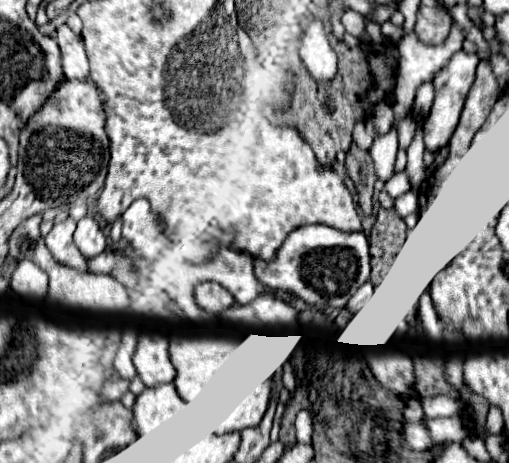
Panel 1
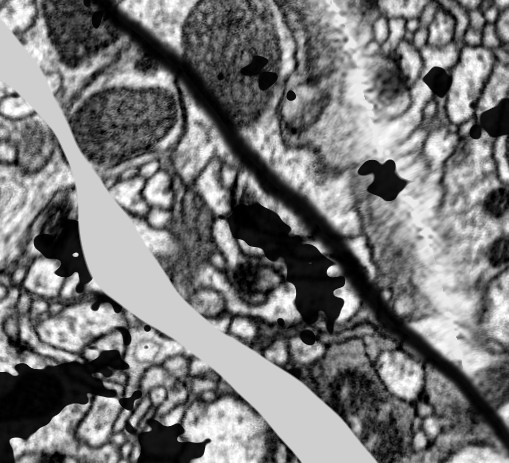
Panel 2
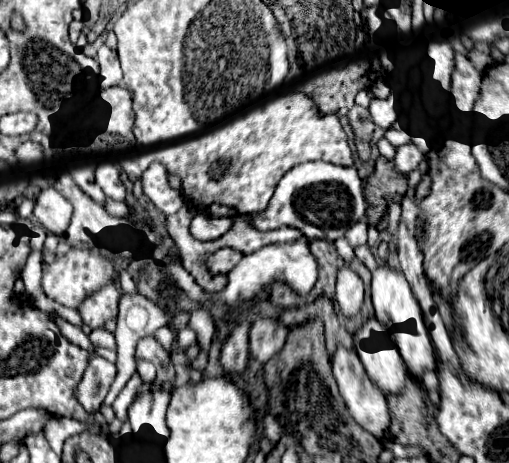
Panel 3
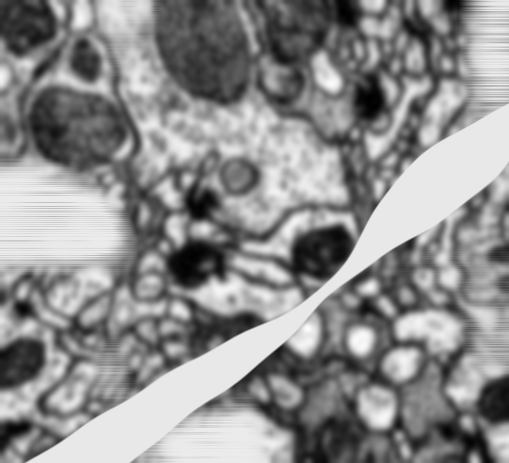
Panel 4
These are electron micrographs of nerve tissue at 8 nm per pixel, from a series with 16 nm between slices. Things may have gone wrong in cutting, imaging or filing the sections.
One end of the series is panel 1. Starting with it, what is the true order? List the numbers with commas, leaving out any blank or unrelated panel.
1, 3, 2, 4

